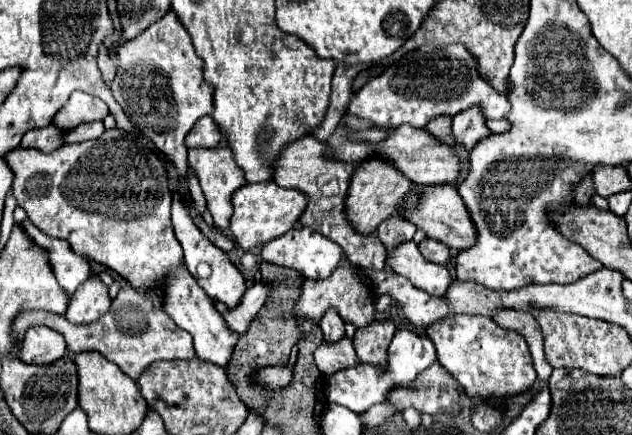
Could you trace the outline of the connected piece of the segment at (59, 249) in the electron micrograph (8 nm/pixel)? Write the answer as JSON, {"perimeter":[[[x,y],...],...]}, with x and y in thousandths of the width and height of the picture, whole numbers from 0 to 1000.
{"perimeter":[[[36,508],[33,517],[40,522],[43,540],[59,563],[65,563],[78,577],[78,600],[84,609],[90,646],[106,669],[106,678],[112,683],[119,674],[122,655],[131,651],[144,632],[141,595],[131,595],[131,586],[119,586],[112,577],[112,568],[106,568],[106,559],[100,559],[100,549],[81,549],[78,540],[68,540],[68,531],[62,531],[59,522],[52,522],[43,508]]]}

